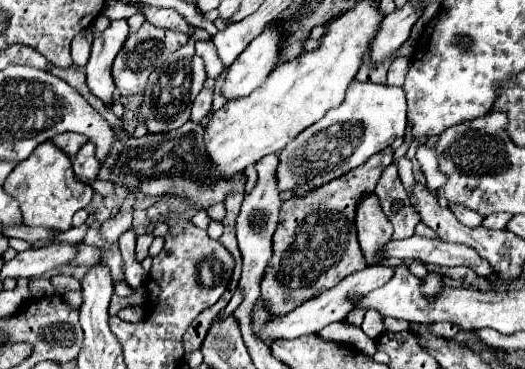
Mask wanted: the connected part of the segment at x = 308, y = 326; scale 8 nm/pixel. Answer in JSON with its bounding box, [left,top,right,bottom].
[263,264,393,338]

